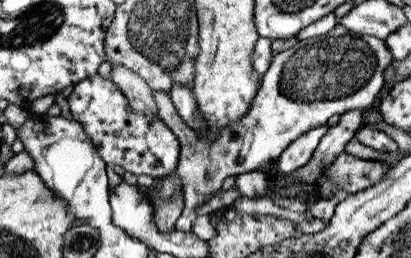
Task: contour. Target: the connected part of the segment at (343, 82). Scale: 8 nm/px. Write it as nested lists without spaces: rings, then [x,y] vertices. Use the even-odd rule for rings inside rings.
[[[337,24],[329,34],[297,42],[288,50],[272,57],[268,70],[262,76],[262,82],[260,82],[259,90],[252,101],[251,109],[246,112],[243,119],[231,122],[227,127],[224,127],[217,135],[217,139],[207,147],[204,142],[196,140],[193,130],[189,129],[186,123],[180,122],[169,93],[163,92],[163,90],[154,90],[153,95],[158,107],[159,118],[179,137],[181,146],[178,173],[183,180],[184,208],[176,219],[175,228],[182,232],[193,231],[195,220],[200,218],[196,215],[196,208],[200,208],[200,205],[211,199],[212,196],[217,196],[218,192],[221,192],[222,182],[228,176],[249,173],[268,163],[269,160],[278,160],[279,156],[296,139],[326,124],[328,118],[334,114],[341,115],[359,108],[367,110],[376,105],[382,97],[380,92],[387,84],[384,72],[386,67],[392,64],[394,65],[395,62],[385,39],[350,32],[344,26]]]

